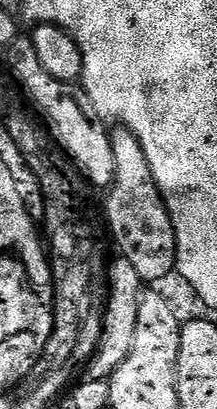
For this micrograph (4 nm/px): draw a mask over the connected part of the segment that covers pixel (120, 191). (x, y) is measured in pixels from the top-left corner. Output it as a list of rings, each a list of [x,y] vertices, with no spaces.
[[[116,126],[110,132],[111,144],[113,145],[113,165],[115,166],[115,176],[111,182],[107,195],[107,215],[105,211],[105,223],[109,228],[110,238],[119,246],[118,254],[137,269],[137,273],[143,278],[144,284],[159,285],[167,274],[176,270],[175,258],[177,257],[177,241],[175,240],[175,230],[171,224],[171,218],[167,212],[167,206],[163,200],[163,195],[159,191],[157,181],[153,177],[153,169],[149,169],[149,161],[145,157],[145,149],[141,149],[141,143],[137,137],[126,127]]]

